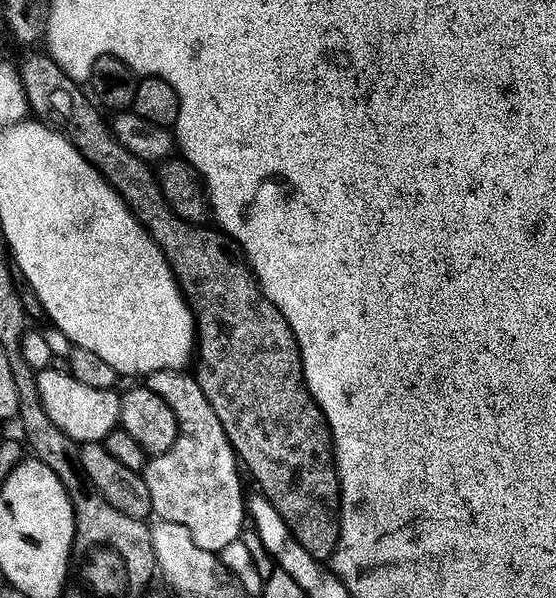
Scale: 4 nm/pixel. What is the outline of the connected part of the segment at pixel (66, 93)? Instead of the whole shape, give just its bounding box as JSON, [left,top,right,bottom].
[18,54,339,562]

